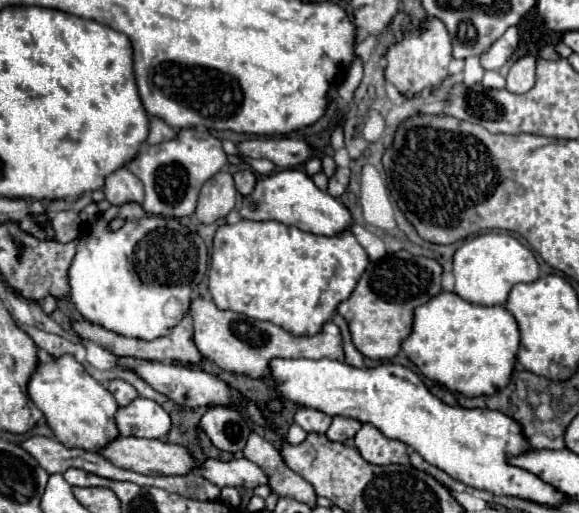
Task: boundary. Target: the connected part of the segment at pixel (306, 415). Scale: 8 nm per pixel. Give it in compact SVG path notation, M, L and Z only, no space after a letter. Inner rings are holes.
M300 408L296 414L294 414L294 422L298 426L302 426L306 432L318 432L318 434L324 434L330 424L332 424L332 418L328 414L322 414L318 410L312 410L312 408Z

